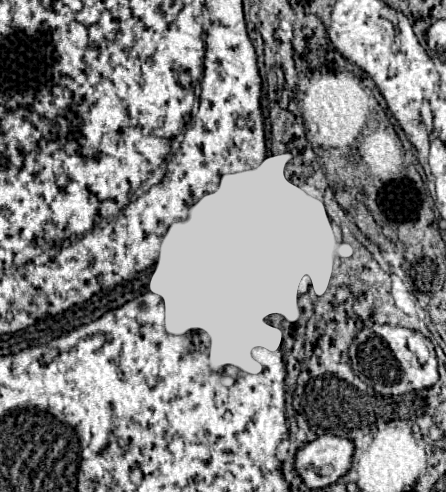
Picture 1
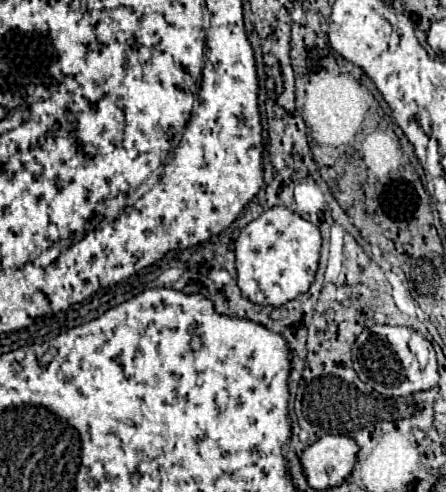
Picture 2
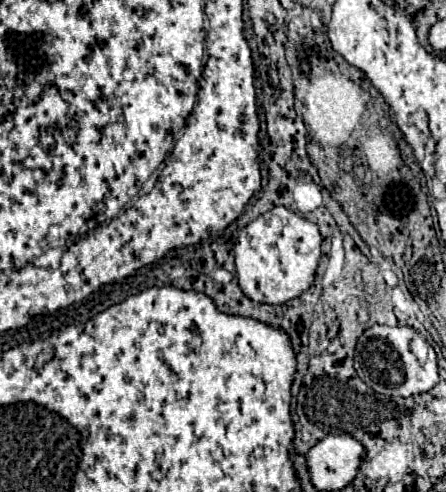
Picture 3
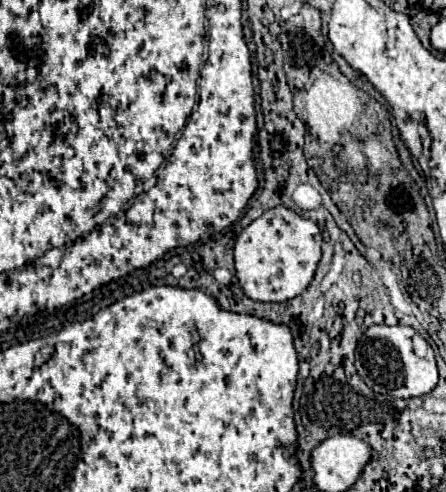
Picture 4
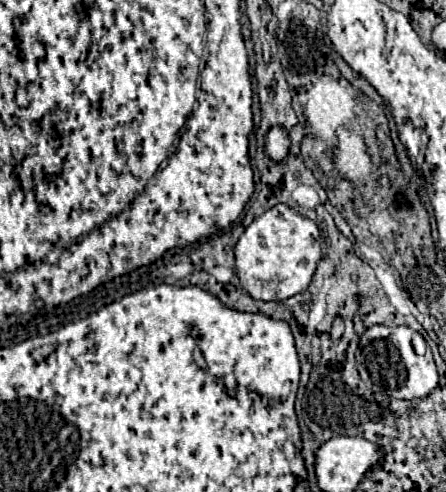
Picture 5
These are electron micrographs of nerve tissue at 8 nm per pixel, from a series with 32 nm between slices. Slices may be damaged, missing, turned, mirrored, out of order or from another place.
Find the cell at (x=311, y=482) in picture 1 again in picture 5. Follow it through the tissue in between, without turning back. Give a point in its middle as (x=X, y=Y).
(x=343, y=463)

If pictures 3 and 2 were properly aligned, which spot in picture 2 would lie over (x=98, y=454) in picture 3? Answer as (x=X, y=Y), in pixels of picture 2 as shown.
(x=98, y=454)

